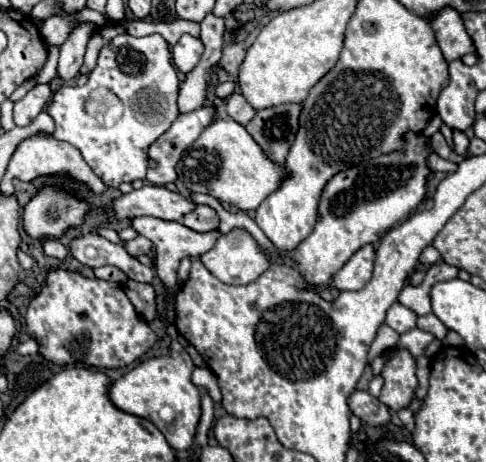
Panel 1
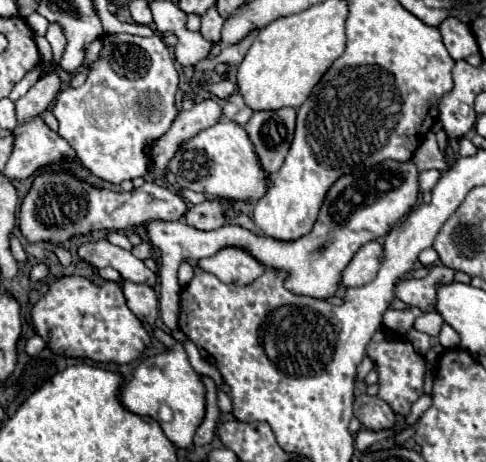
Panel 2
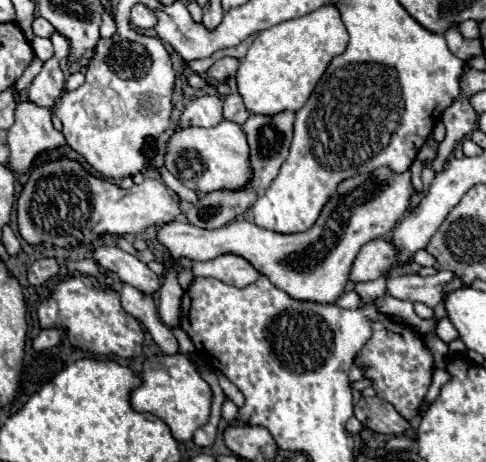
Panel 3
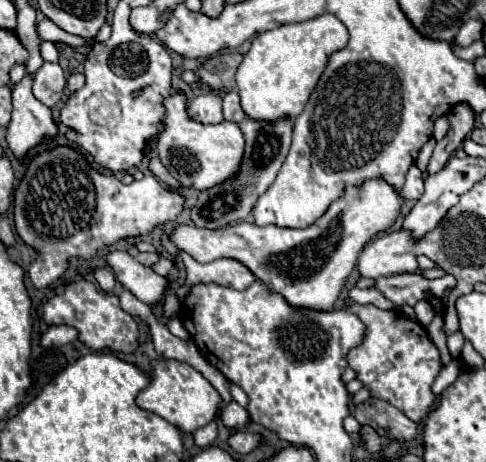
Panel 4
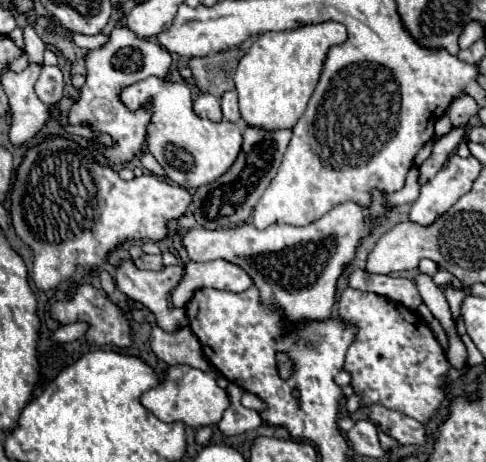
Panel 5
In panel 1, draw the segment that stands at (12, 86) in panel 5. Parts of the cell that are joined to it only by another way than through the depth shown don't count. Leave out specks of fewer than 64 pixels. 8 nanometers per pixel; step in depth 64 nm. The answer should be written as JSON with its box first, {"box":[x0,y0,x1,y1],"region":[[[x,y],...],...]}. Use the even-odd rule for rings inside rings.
{"box":[6,134,106,196],"region":[[[38,134],[34,138],[28,138],[28,140],[22,140],[20,146],[16,148],[10,164],[8,164],[8,170],[6,170],[6,184],[8,180],[22,180],[22,182],[32,182],[40,176],[64,176],[64,178],[70,178],[78,184],[86,184],[88,190],[94,194],[94,196],[100,196],[106,192],[106,184],[92,172],[92,168],[88,168],[88,164],[84,162],[84,158],[80,156],[80,150],[76,150],[72,144],[66,144],[66,142],[60,142],[52,136],[44,136],[44,134]]]}

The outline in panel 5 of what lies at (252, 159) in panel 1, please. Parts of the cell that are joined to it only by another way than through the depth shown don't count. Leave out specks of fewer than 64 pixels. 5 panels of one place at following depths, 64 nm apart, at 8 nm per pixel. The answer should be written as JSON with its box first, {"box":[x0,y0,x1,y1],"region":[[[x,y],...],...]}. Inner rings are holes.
{"box":[120,76,242,188],"region":[[[152,76],[124,88],[120,94],[120,100],[130,110],[136,110],[148,98],[154,100],[152,122],[148,126],[148,150],[162,164],[172,182],[182,188],[200,188],[228,172],[242,148],[242,132],[238,124],[228,120],[216,124],[198,118],[190,108],[190,90],[186,84],[176,84]]]}

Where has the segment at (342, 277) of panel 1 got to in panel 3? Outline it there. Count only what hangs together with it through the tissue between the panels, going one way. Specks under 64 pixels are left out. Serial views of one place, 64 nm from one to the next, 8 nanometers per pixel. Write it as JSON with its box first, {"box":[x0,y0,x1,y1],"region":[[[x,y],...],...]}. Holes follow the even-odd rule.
{"box":[350,240,396,282],"region":[[[372,240],[368,244],[364,244],[350,268],[350,282],[370,282],[376,280],[380,274],[384,274],[388,268],[392,268],[396,264],[396,250],[394,246],[384,240]]]}

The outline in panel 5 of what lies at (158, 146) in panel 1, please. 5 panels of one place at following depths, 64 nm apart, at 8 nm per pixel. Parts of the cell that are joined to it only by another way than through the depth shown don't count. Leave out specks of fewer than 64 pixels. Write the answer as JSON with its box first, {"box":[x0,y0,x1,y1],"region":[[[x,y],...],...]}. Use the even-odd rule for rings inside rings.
{"box":[194,94,222,122],"region":[[[200,94],[194,100],[194,112],[200,118],[208,118],[212,122],[220,122],[222,120],[222,110],[220,110],[220,98],[212,96],[212,94]]]}

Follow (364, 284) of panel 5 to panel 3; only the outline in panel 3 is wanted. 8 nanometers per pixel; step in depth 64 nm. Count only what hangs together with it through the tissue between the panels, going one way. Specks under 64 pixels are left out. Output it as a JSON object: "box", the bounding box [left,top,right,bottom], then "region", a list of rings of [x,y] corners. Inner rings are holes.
{"box":[388,270,452,308],"region":[[[438,270],[434,276],[418,276],[418,274],[404,274],[404,276],[392,276],[388,280],[388,294],[398,300],[408,302],[422,302],[430,308],[442,302],[444,286],[452,280],[452,272]]]}

